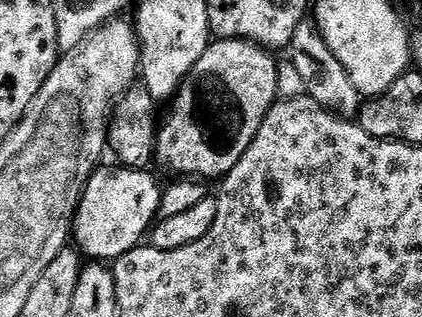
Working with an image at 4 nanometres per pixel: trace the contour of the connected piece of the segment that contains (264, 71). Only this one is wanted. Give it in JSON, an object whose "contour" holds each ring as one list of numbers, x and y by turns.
{"contour":[[216,39,208,44,206,51,202,55,202,59,198,59,198,63,188,72,188,78,181,83,176,96,172,98,167,106,168,114,163,114,162,124,159,126,156,134,156,155,155,160,161,161,166,168,172,173,178,173,184,179,209,179,208,177,216,177,215,179,223,179,228,172,238,163,238,159,242,159,242,155,246,155,246,151,250,147,250,143,254,143,254,135,258,135,258,127,262,127,262,123,266,119,266,115,271,111,272,106,278,100,278,77,277,69,278,61,275,60,273,54,261,45,256,45,252,41,243,41,242,39]]}

